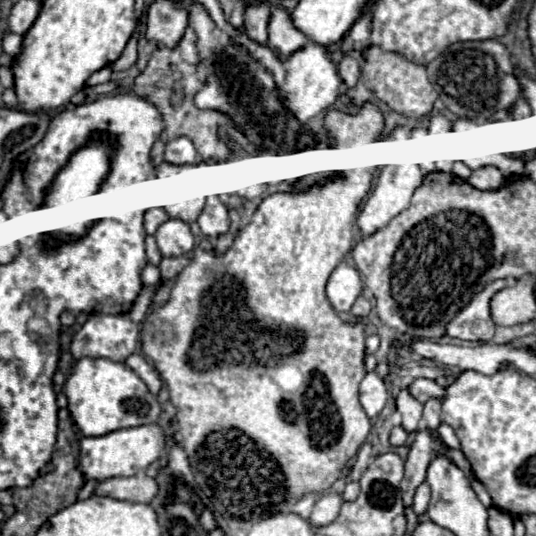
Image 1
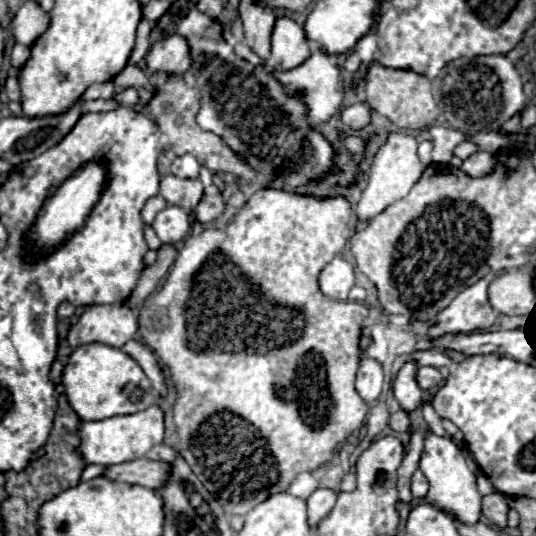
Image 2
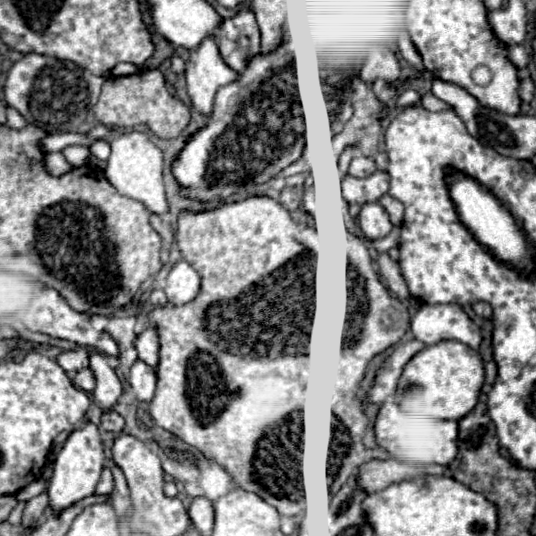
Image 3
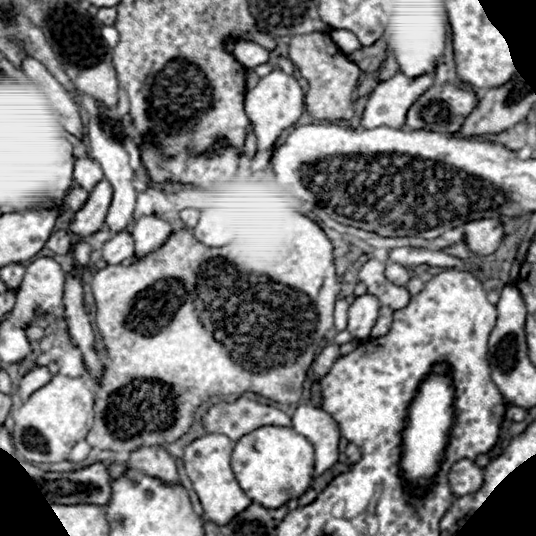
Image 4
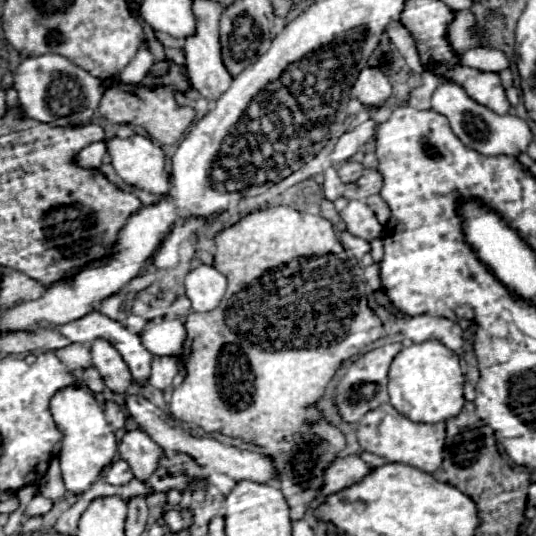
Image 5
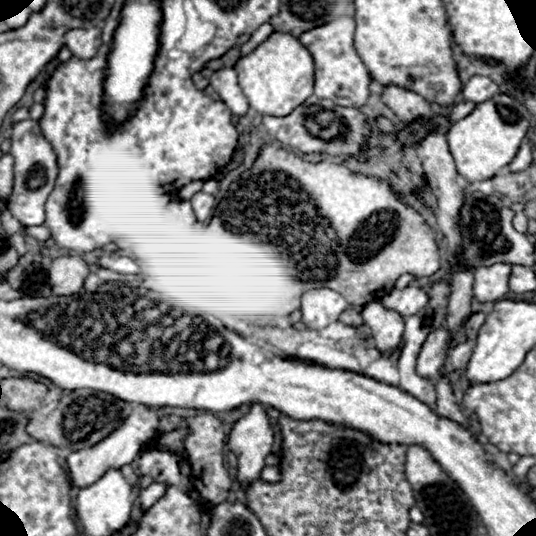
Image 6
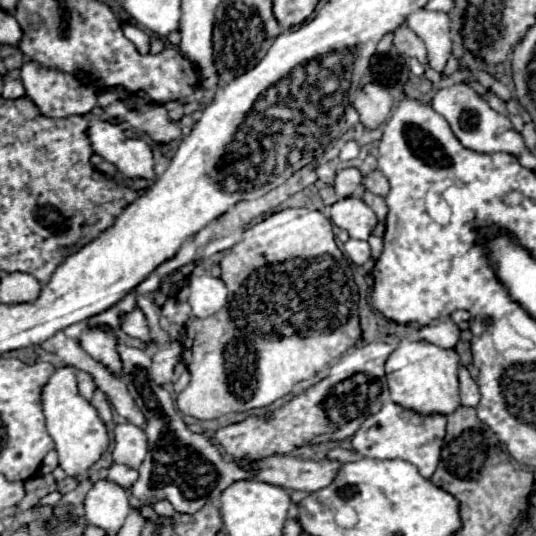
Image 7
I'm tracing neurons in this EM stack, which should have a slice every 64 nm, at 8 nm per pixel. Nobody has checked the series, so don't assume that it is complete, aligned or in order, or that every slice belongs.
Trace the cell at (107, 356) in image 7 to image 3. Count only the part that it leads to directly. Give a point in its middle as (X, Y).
(109, 389)

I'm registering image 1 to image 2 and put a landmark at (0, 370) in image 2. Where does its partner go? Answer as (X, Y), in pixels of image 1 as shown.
(3, 382)

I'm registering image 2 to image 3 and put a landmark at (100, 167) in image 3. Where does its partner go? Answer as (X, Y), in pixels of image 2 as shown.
(429, 166)

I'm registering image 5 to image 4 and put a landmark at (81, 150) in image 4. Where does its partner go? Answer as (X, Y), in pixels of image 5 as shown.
(61, 346)

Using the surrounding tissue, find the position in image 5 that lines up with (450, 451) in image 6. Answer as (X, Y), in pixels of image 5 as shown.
(15, 320)

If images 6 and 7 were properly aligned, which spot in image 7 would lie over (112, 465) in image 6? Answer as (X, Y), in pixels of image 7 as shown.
(189, 30)

